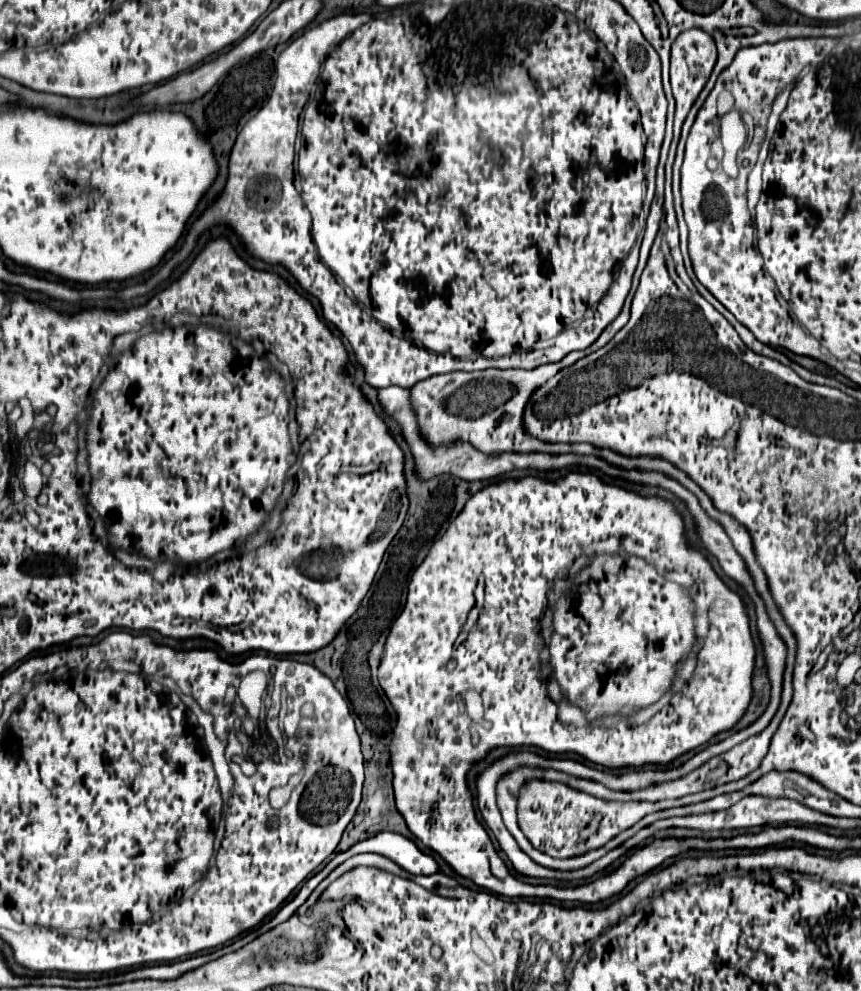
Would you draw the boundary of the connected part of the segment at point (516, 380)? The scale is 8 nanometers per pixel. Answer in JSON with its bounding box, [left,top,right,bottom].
[410,288,798,674]

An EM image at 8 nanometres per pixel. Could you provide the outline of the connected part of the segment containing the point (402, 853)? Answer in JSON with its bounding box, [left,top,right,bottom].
[352,832,438,876]

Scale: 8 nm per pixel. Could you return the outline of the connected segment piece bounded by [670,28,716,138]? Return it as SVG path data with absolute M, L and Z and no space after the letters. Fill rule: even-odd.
M686 30L682 32L676 42L672 44L672 58L670 58L670 82L672 82L672 93L676 98L676 118L674 118L674 136L680 136L682 124L686 114L690 112L692 104L696 102L698 94L702 92L704 84L710 78L710 72L716 64L716 44L704 30Z

